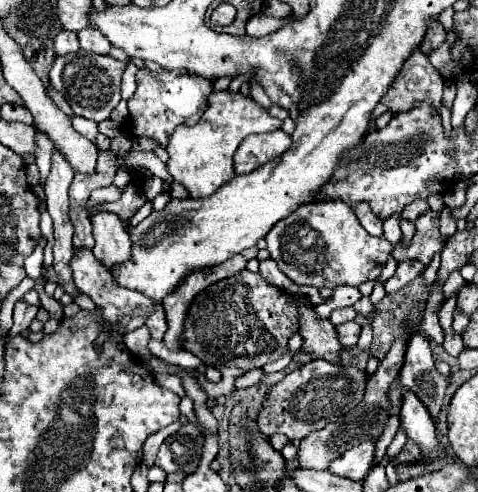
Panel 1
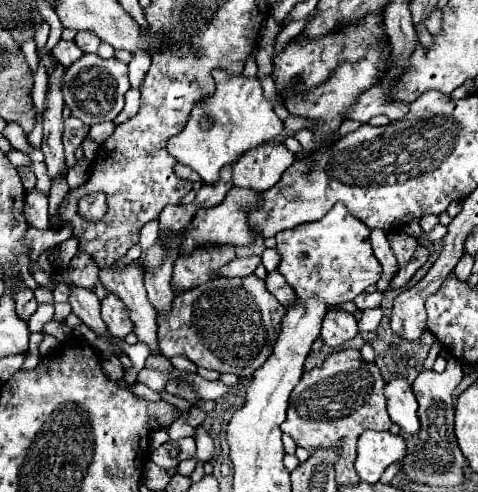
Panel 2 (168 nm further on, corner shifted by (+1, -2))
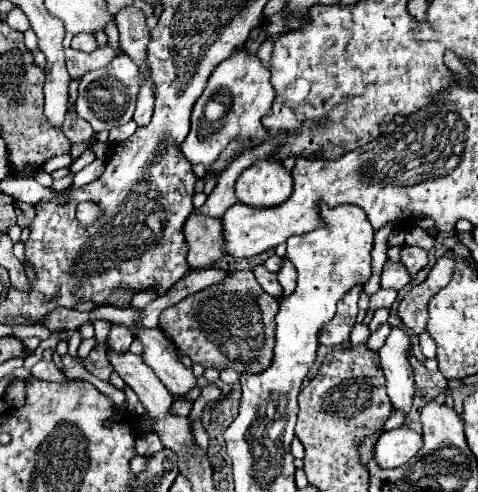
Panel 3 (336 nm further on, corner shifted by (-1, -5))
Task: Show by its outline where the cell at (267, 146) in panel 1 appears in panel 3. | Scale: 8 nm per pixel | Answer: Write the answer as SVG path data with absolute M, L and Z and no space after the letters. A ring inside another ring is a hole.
M267 159L255 161L249 169L245 169L235 185L237 201L243 205L249 205L249 207L259 207L259 209L281 205L291 197L291 193L293 193L291 175L285 171L283 165L275 165L275 161L267 161Z

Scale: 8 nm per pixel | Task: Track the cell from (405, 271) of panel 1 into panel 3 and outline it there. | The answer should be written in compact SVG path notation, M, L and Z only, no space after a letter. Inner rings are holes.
M405 245L401 249L401 263L405 265L405 269L415 275L419 269L423 269L427 265L427 251L419 249L419 247L409 247Z

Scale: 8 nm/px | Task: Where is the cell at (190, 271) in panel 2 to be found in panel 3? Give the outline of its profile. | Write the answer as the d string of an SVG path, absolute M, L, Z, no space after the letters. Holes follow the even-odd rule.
M191 215L183 227L189 245L187 261L191 269L211 267L213 261L223 257L223 227L219 219L209 215Z

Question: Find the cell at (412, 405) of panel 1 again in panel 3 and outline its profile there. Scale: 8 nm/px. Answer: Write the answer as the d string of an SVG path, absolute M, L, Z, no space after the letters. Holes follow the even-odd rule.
M399 327L391 329L389 337L385 339L385 345L379 349L387 395L393 407L403 413L411 409L413 393L415 393L413 369L409 363L409 349L411 349L411 339Z

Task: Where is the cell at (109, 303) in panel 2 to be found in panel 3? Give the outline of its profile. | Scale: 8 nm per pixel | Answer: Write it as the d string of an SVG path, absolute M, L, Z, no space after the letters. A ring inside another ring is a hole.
M113 325L113 327L111 327L111 333L109 333L109 337L107 337L107 343L109 343L109 347L111 347L115 353L127 353L131 341L133 341L131 331L129 331L125 325Z

